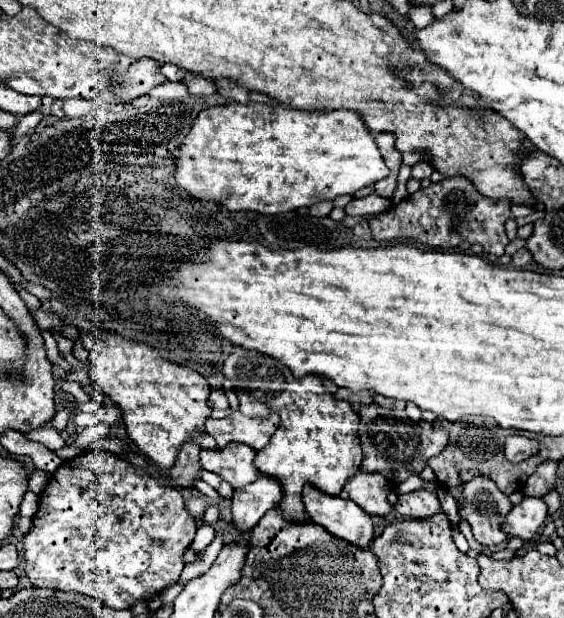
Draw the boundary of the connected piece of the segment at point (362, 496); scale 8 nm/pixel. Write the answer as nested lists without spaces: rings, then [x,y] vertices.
[[[358,473],[358,477],[352,477],[346,483],[346,489],[342,489],[340,497],[354,501],[358,507],[362,507],[368,515],[386,517],[394,511],[394,507],[388,503],[390,483],[382,475],[370,475],[370,473]]]

